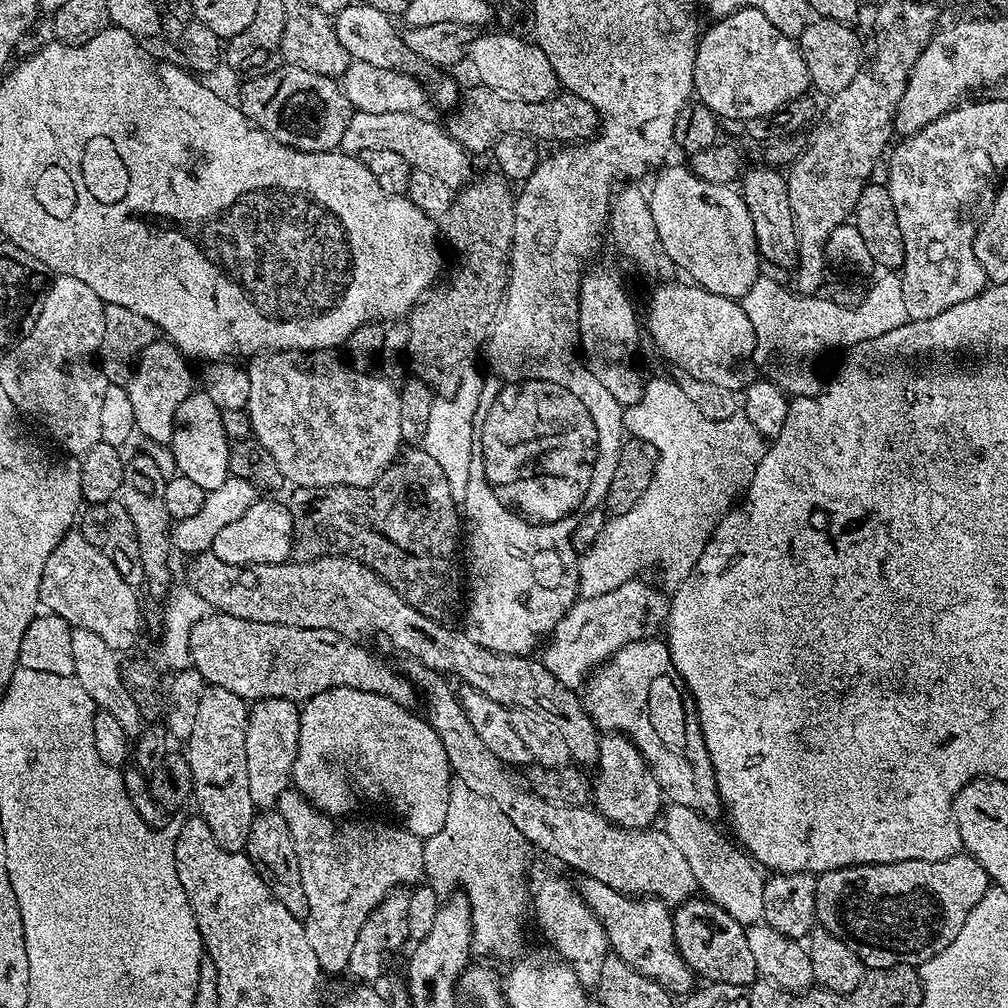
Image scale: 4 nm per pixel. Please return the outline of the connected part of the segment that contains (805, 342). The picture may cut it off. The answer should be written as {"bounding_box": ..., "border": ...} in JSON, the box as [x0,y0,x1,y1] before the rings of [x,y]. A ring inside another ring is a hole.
{"bounding_box":[742,270,909,398],"border":[[[892,270],[885,271],[880,275],[884,276],[877,278],[876,285],[874,285],[873,288],[869,290],[869,292],[865,291],[860,303],[856,304],[853,308],[843,308],[842,306],[838,306],[833,300],[827,299],[820,294],[801,296],[793,291],[791,287],[788,287],[789,289],[783,288],[783,286],[780,285],[778,281],[771,280],[771,278],[768,277],[768,274],[760,275],[752,289],[748,291],[747,294],[745,294],[745,296],[742,298],[742,303],[744,309],[746,310],[746,314],[750,318],[750,322],[754,322],[756,343],[761,349],[763,349],[763,351],[764,348],[766,351],[768,351],[768,356],[770,359],[772,359],[772,368],[774,371],[776,371],[776,373],[774,373],[774,379],[776,383],[788,393],[789,397],[795,398],[798,396],[816,396],[822,391],[822,380],[820,384],[820,363],[822,363],[823,360],[831,354],[831,352],[838,351],[837,353],[839,353],[841,350],[853,348],[853,346],[858,342],[866,342],[870,338],[882,338],[882,334],[886,334],[890,330],[898,330],[898,326],[908,323],[909,318],[906,314],[906,301],[904,299],[904,295],[902,294],[902,282],[900,281],[899,275],[897,275],[897,273]]]}

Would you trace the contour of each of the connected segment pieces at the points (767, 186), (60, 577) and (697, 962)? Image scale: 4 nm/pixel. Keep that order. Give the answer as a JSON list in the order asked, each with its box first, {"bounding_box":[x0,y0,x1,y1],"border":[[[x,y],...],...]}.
[{"bounding_box":[740,164,798,269],"border":[[[762,164],[743,173],[740,192],[746,202],[746,210],[750,210],[750,222],[754,222],[756,249],[761,257],[780,268],[795,269],[798,238],[794,230],[794,210],[790,210],[787,177],[779,169]]]},{"bounding_box":[40,530,140,654],"border":[[[79,530],[67,532],[62,542],[54,546],[54,554],[46,558],[46,570],[42,570],[42,582],[40,583],[41,605],[51,615],[61,616],[67,624],[94,630],[94,634],[99,634],[106,642],[106,646],[110,646],[115,652],[121,654],[127,653],[127,648],[134,647],[136,639],[140,636],[140,600],[136,595],[138,595],[137,589],[128,585],[122,578],[122,574],[114,570],[110,558],[94,550],[94,546],[86,542],[86,538]]]},{"bounding_box":[672,898,758,989],"border":[[[696,898],[687,904],[681,904],[672,912],[674,926],[674,942],[678,946],[678,954],[686,966],[701,981],[714,984],[733,984],[747,989],[756,983],[758,973],[754,966],[754,957],[750,954],[750,942],[746,928],[735,921],[724,909],[720,909],[714,901],[707,898]]]}]

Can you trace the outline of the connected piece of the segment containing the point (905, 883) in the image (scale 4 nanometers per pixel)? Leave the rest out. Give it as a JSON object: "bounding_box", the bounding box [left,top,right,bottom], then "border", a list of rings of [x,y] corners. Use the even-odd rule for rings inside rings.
{"bounding_box":[816,854,990,969],"border":[[[961,854],[941,860],[907,860],[889,864],[855,864],[816,876],[816,922],[838,942],[846,942],[865,969],[897,968],[900,964],[919,966],[942,954],[958,930],[970,918],[970,910],[982,902],[990,881],[986,870],[978,866],[973,856]]]}

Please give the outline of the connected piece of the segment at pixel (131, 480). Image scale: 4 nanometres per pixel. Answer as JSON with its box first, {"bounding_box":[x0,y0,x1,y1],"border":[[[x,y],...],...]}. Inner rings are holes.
{"bounding_box":[119,456,174,601],"border":[[[128,456],[124,465],[124,481],[120,487],[119,501],[126,506],[126,514],[130,514],[130,522],[134,522],[134,530],[138,534],[138,546],[142,550],[142,566],[146,589],[154,599],[163,601],[173,587],[172,568],[168,559],[174,556],[170,521],[166,514],[166,472],[152,456]]]}

